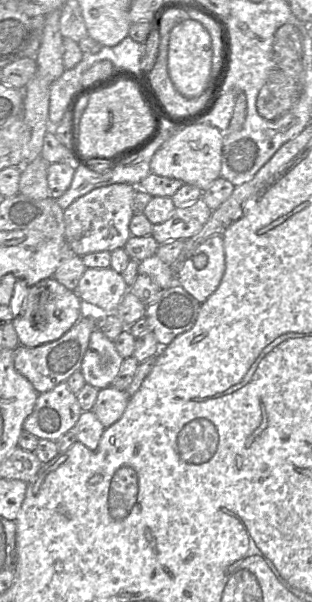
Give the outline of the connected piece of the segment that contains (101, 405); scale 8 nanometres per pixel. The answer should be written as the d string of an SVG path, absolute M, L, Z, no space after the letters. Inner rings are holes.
M107 387L99 390L95 405L91 411L105 428L117 422L123 415L130 396L125 390Z

